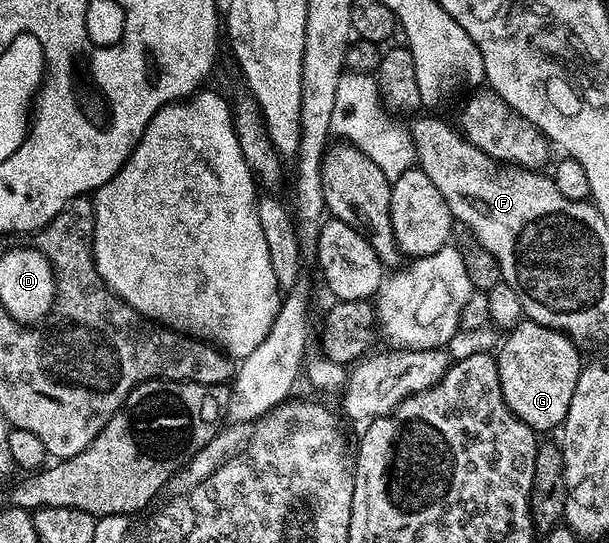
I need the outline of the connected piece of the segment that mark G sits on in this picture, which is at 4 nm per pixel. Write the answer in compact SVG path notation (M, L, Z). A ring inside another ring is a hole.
M528 320L518 322L506 334L495 359L507 408L534 432L556 431L565 421L567 408L571 408L571 396L575 396L575 384L581 375L583 359L578 345L563 332Z

